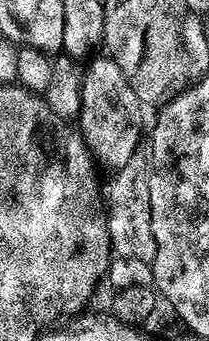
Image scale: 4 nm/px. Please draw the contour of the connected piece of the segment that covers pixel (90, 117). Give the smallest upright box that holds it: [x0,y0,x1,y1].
[78,54,146,170]

